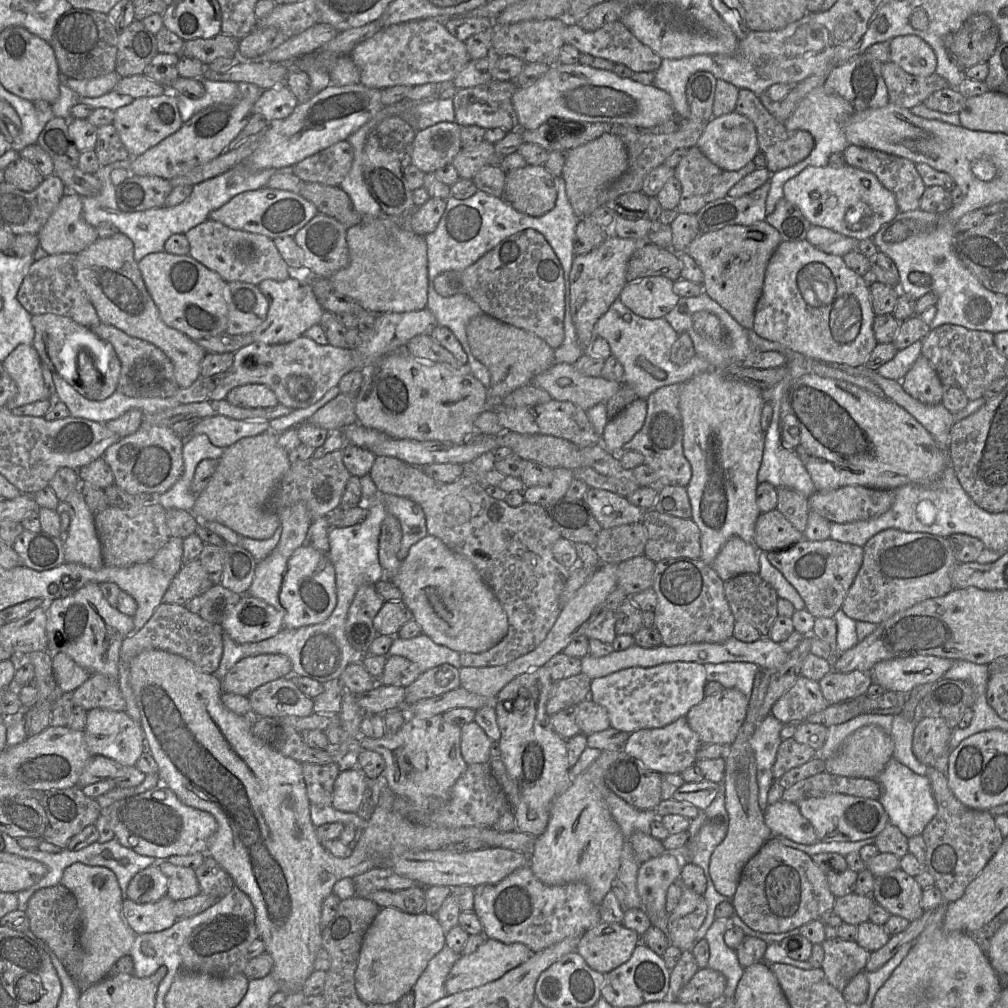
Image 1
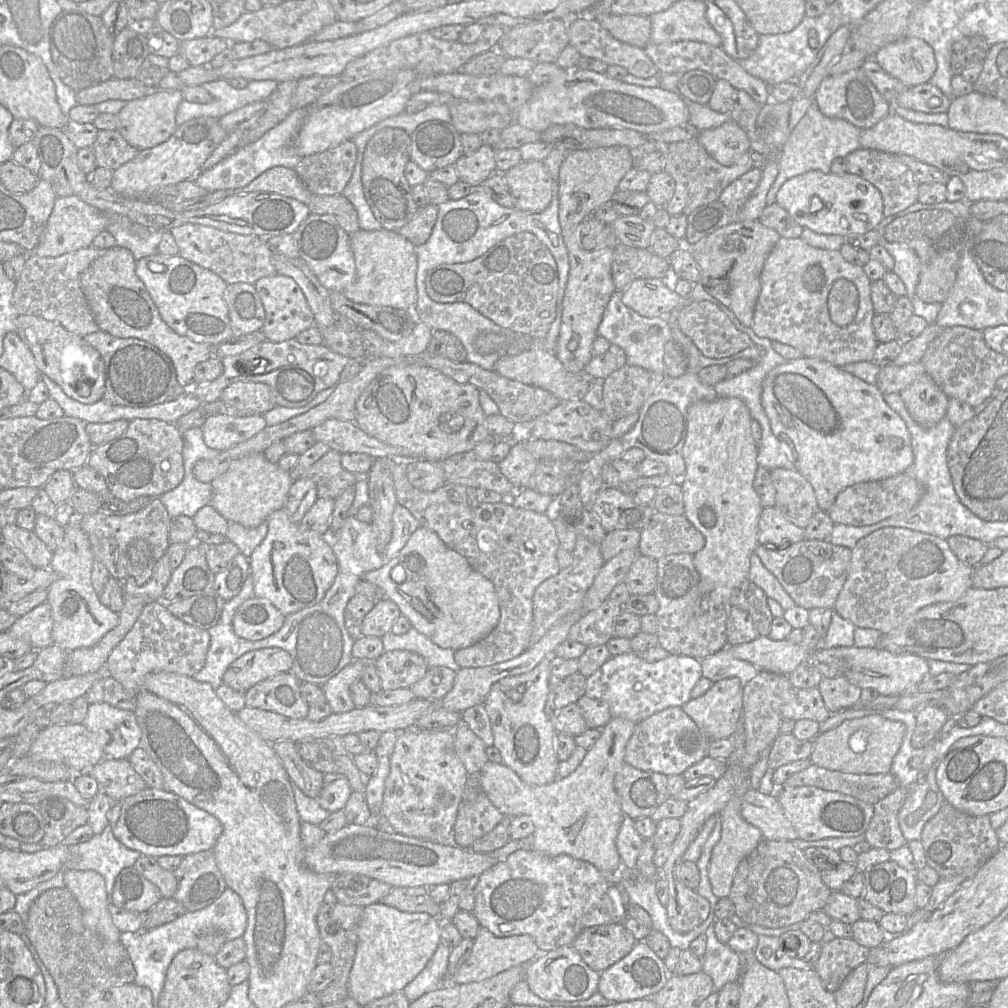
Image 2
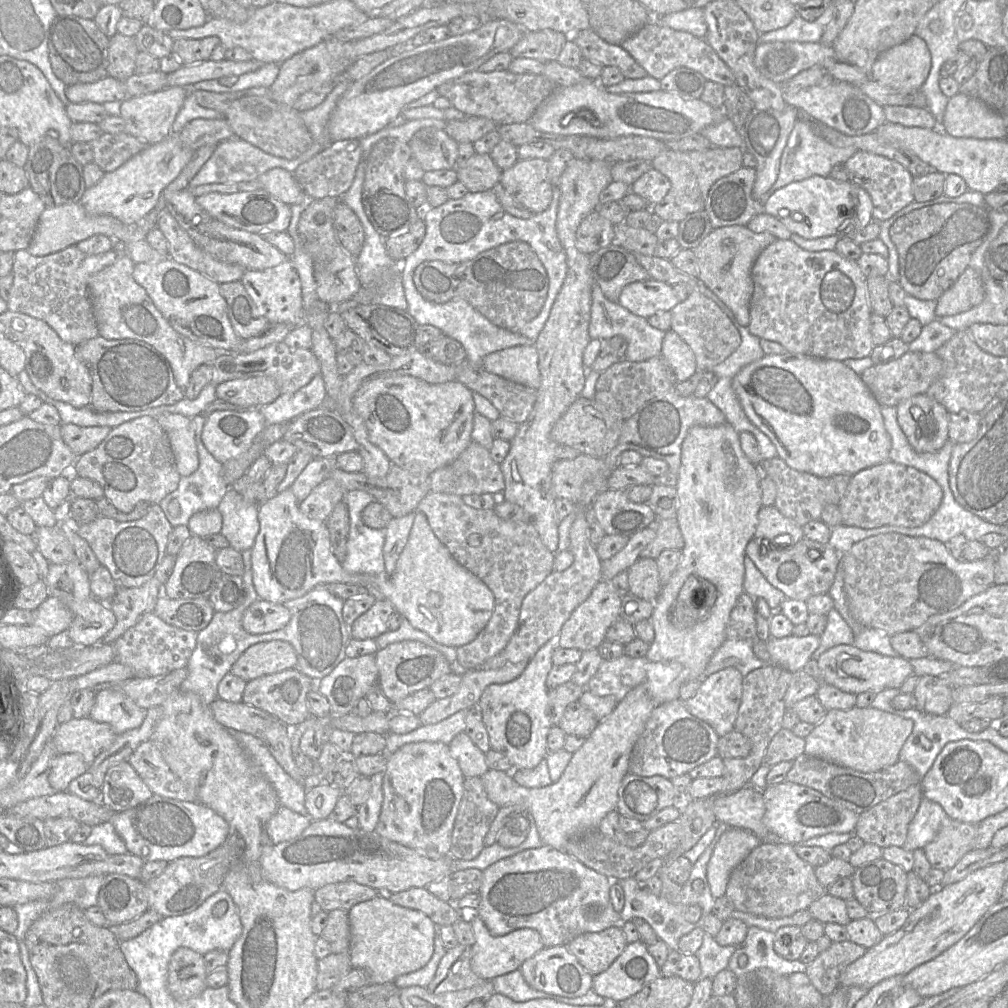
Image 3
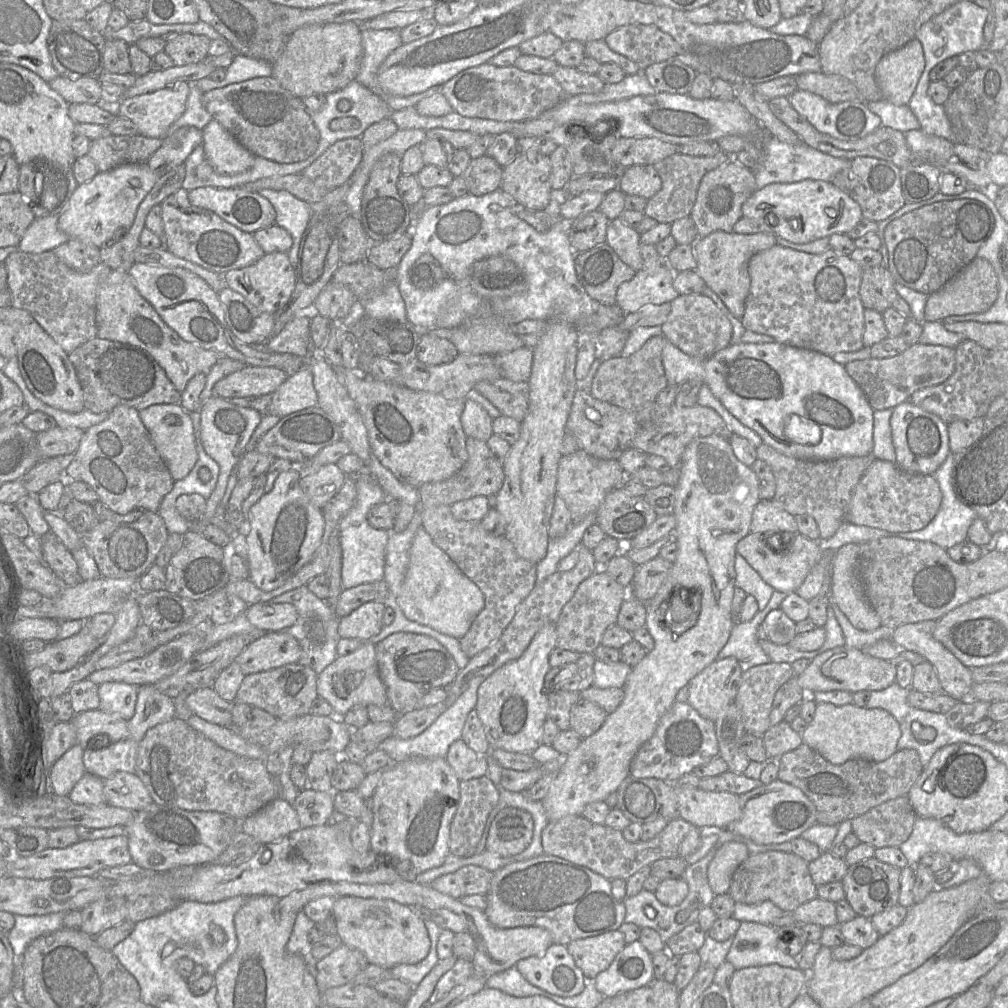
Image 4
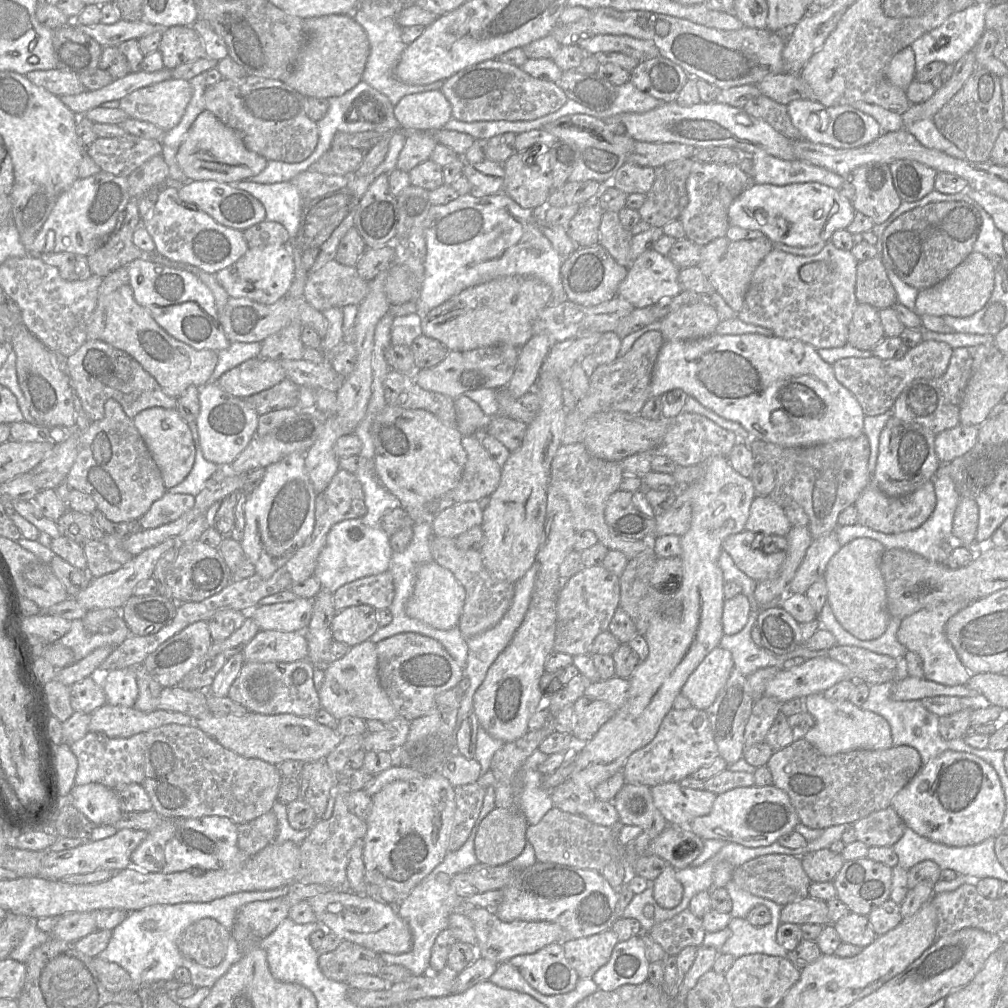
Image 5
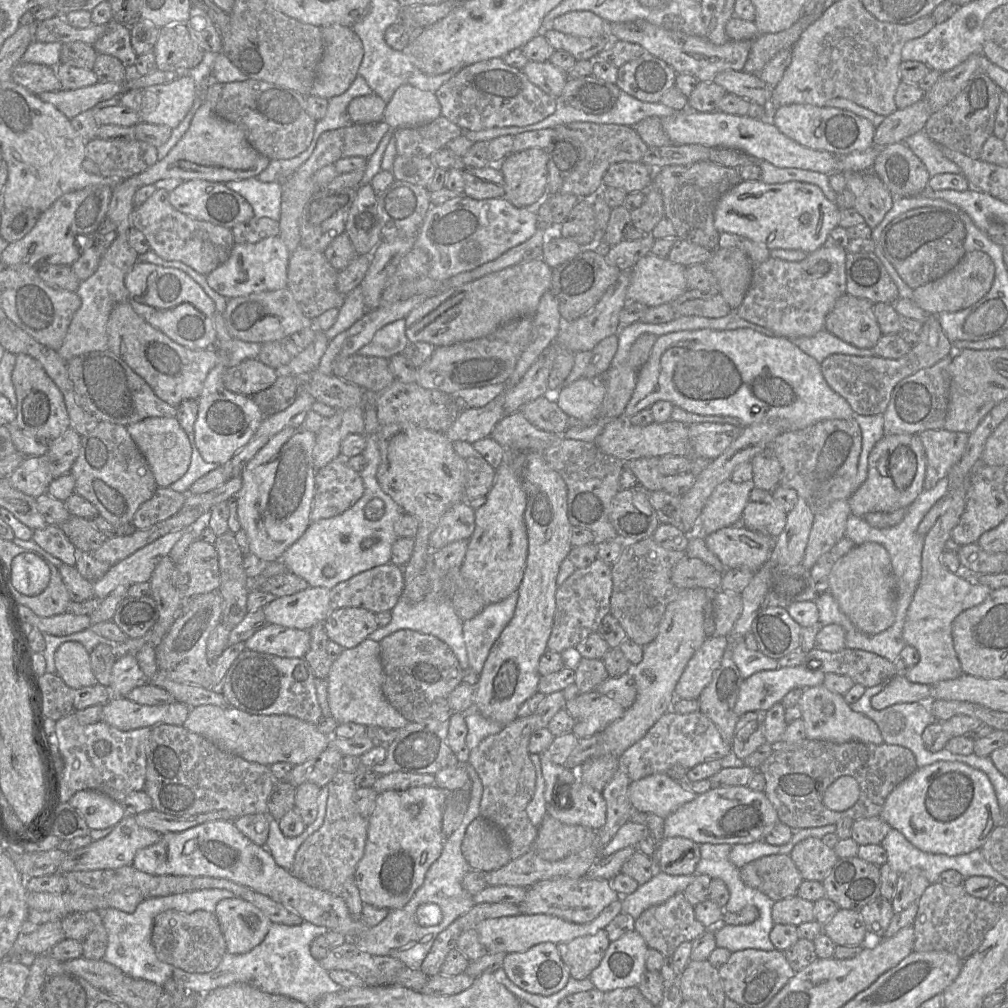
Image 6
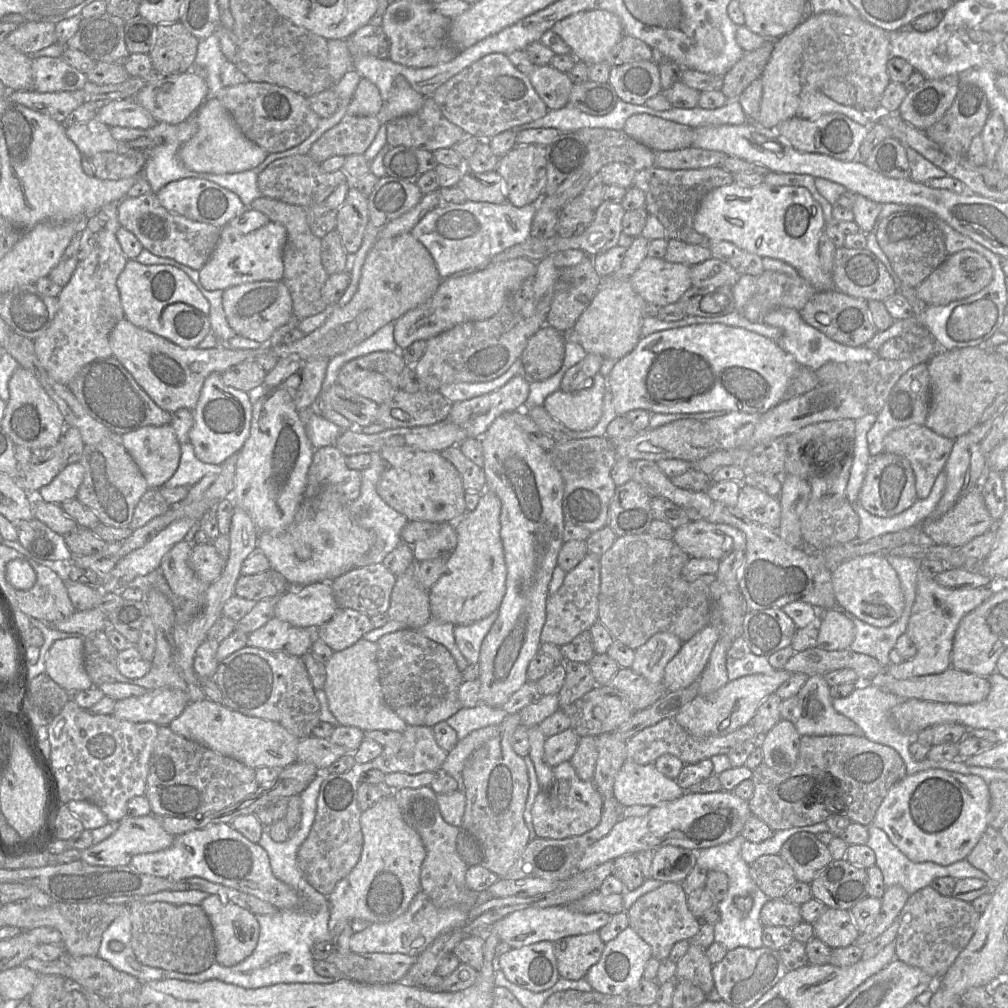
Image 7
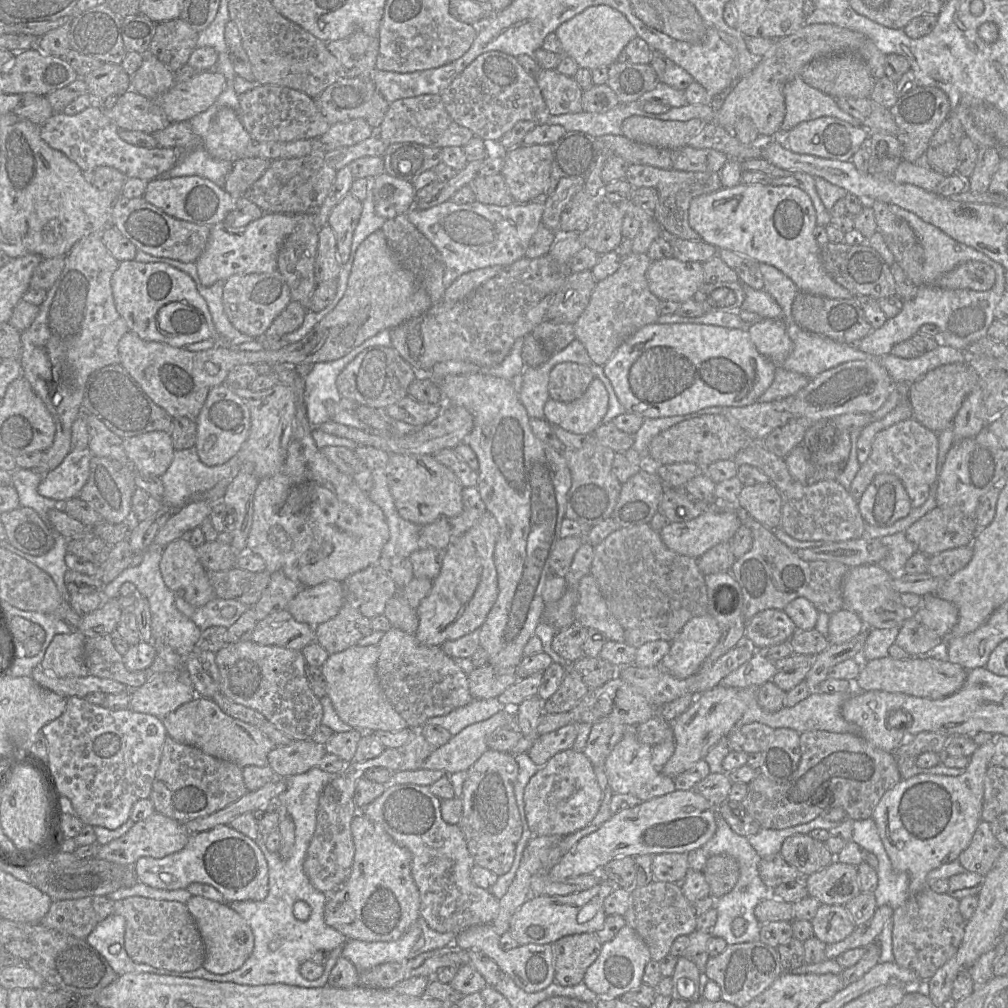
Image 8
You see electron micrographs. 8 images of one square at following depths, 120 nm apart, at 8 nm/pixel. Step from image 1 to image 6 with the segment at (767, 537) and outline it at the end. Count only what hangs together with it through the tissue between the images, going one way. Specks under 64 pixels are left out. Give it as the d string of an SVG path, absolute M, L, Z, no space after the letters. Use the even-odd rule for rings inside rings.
M752 487L748 502L743 510L741 524L776 538L787 522L787 513L773 498L770 491Z

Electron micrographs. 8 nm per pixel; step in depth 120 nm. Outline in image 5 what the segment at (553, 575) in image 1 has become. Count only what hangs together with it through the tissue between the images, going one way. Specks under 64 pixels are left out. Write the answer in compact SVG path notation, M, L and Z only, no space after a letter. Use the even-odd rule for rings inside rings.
M433 536L431 539L430 549L433 556L433 560L440 566L451 571L455 576L455 578L458 580L458 582L465 589L465 594L466 594L465 601L459 619L459 623L457 625L463 637L466 640L470 639L474 636L477 636L493 628L496 624L498 624L498 622L502 619L502 617L505 615L505 613L508 611L508 609L511 606L514 597L515 584L507 580L496 577L484 566L482 561L482 555L479 550L459 549L456 546L454 538Z

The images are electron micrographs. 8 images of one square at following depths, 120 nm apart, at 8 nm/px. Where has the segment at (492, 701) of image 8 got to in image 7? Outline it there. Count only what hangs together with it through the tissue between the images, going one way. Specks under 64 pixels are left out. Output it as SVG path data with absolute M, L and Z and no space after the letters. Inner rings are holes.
M479 703L475 707L461 708L446 722L456 731L458 740L461 740L474 730L490 725L500 725L506 715L508 713L503 707Z

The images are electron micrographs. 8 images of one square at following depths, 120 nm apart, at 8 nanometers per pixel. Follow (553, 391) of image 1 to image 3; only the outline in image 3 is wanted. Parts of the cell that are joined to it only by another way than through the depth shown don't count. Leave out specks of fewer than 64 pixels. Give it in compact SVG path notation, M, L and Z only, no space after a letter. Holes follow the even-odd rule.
M534 345L515 346L487 355L482 367L489 373L538 389L541 383L538 360Z

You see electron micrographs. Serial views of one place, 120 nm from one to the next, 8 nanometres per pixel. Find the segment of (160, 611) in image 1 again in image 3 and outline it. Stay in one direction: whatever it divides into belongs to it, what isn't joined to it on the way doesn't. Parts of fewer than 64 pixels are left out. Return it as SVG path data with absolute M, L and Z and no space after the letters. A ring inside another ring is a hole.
M153 612L148 613L114 642L115 661L130 667L138 678L159 676L187 667L196 647L197 633L169 625Z

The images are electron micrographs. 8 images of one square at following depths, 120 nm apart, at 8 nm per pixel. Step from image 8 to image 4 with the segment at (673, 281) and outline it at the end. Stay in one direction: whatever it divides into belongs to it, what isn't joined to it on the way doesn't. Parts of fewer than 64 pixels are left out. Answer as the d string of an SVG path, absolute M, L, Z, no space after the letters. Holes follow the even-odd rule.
M641 243L641 255L642 269L617 290L616 304L625 313L671 302L679 296L673 286L675 272L660 257L655 245Z

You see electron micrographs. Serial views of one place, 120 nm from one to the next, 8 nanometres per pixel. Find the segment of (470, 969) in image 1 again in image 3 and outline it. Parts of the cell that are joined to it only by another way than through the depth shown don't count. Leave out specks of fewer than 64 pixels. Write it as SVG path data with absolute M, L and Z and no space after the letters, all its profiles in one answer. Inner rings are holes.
M469 913L467 918L475 937L475 943L471 946L471 970L484 980L518 970L524 961L545 947L540 934L532 928L516 929L502 936L494 936L476 913Z

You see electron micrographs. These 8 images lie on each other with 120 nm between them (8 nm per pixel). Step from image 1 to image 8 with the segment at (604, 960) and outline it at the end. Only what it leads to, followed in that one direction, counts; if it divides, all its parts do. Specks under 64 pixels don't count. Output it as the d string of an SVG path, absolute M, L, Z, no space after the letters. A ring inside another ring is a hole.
M584 932L561 937L552 947L554 982L573 986L583 981L586 970L600 954L602 943L595 933Z

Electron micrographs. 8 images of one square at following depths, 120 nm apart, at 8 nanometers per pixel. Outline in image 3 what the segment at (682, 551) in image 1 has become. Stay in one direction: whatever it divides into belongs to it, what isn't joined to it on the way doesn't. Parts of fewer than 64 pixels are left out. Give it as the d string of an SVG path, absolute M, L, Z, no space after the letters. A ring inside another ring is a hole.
M657 518L653 526L655 527L656 536L641 552L640 558L657 559L663 550L682 550L684 539L676 518Z

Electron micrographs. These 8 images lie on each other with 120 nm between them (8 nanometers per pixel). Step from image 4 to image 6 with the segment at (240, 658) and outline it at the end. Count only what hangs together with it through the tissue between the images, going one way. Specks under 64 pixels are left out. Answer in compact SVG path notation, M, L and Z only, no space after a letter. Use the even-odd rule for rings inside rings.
M267 624L245 642L245 648L283 658L304 658L310 648L309 630Z

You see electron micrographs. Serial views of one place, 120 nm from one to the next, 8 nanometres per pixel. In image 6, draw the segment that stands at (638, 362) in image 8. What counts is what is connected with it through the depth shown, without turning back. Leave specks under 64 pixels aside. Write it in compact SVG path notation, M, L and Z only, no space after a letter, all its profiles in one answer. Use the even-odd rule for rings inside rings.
M751 329L683 330L659 336L647 362L639 371L623 417L629 418L659 400L669 401L675 407L699 415L735 417L743 423L743 427L787 420L789 430L801 430L819 421L851 419L855 415L849 403L827 384L821 364L814 358L787 338L767 337Z

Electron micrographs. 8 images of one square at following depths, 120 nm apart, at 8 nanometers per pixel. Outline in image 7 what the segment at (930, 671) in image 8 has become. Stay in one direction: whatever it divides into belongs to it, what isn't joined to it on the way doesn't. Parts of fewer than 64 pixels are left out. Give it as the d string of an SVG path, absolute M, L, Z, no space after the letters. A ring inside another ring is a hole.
M952 665L940 674L908 679L896 679L886 670L875 678L875 685L903 699L918 699L922 701L960 705L974 704L984 700L991 688L988 677L980 677L975 674L960 671L952 667Z

